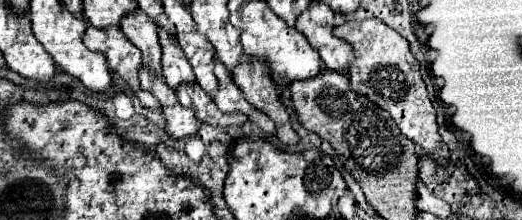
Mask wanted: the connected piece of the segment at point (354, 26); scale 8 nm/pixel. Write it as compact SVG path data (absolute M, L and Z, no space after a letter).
M366 19L366 21L346 21L340 27L334 27L334 35L342 41L346 41L354 51L354 61L350 65L348 77L354 93L366 97L380 109L386 109L400 131L426 149L426 153L442 167L448 165L448 159L442 155L442 149L448 149L438 133L436 123L436 109L430 103L426 83L420 77L420 65L410 53L408 41L390 29L386 23L378 19Z

